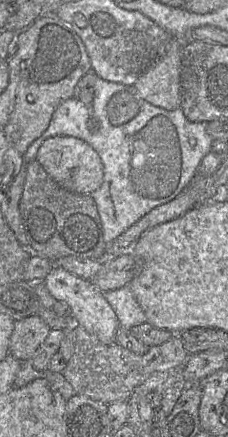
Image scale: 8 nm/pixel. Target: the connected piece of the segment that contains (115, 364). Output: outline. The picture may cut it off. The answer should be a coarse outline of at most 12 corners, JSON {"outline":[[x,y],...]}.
{"outline":[[80,326],[61,374],[76,395],[127,401],[189,356],[178,335],[136,354]]}

